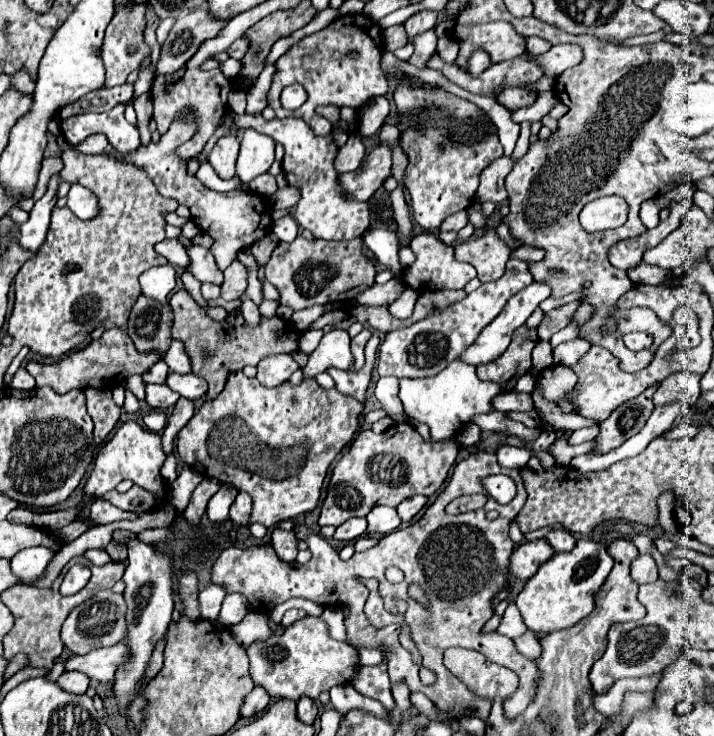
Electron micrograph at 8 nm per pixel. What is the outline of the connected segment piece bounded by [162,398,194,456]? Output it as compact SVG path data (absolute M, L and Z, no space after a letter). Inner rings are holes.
M180 398L176 402L176 406L174 406L170 418L168 418L168 426L162 434L162 448L164 448L166 456L174 454L174 438L188 424L192 414L194 414L194 402L188 400L188 398Z

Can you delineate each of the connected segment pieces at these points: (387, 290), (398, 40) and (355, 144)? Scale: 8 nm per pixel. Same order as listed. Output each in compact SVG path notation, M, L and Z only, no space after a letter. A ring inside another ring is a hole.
M390 280L386 284L374 284L372 288L360 292L352 302L358 302L362 306L382 306L394 302L402 294L404 286L400 286L396 280Z
M402 24L386 28L382 32L382 40L384 40L384 48L390 50L390 52L408 44L408 38L406 38L406 32L404 32L404 26Z
M352 134L336 156L336 170L342 172L342 174L344 172L354 172L356 168L360 168L364 156L366 156L366 148L362 144L362 136Z

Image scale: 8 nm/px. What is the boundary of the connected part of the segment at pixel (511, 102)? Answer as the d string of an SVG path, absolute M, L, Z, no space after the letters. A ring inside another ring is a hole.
M506 88L500 96L498 102L510 110L514 108L522 108L522 106L532 106L534 100L538 98L536 92L528 92L528 90L518 90L518 88Z

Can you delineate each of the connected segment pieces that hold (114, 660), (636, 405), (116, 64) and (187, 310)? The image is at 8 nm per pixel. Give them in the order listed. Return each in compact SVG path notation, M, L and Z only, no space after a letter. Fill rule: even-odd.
M118 642L116 646L110 646L110 648L92 650L86 656L68 658L66 670L78 670L94 680L112 682L118 666L122 666L124 660L128 660L128 644Z
M658 386L648 388L644 394L640 394L638 398L634 398L634 402L626 402L620 408L616 408L608 420L604 420L600 424L600 436L596 438L598 442L598 450L594 454L600 452L608 452L612 448L622 446L628 438L632 438L634 434L640 432L640 428L646 424L648 416L654 410L652 404L652 394L656 392Z
M132 2L132 8L122 8L116 12L116 16L112 18L112 22L106 28L106 36L104 36L104 46L102 46L102 60L106 66L106 86L120 86L126 82L128 74L138 70L140 64L150 58L152 48L144 42L144 30L146 30L146 10L150 8L148 2ZM128 46L144 46L144 50L136 52L136 54L128 54Z
M178 290L170 298L170 306L174 310L174 328L172 328L172 340L180 340L186 348L186 354L192 364L192 372L196 376L206 378L208 382L208 392L206 400L214 400L226 384L226 378L230 372L242 370L244 366L256 366L264 356L270 354L292 354L298 350L298 340L302 336L300 330L294 328L292 322L282 320L280 316L266 318L262 316L258 326L248 326L242 318L240 310L228 312L224 322L216 322L208 316L206 308L202 308L186 290ZM204 350L210 352L210 360L204 360Z

